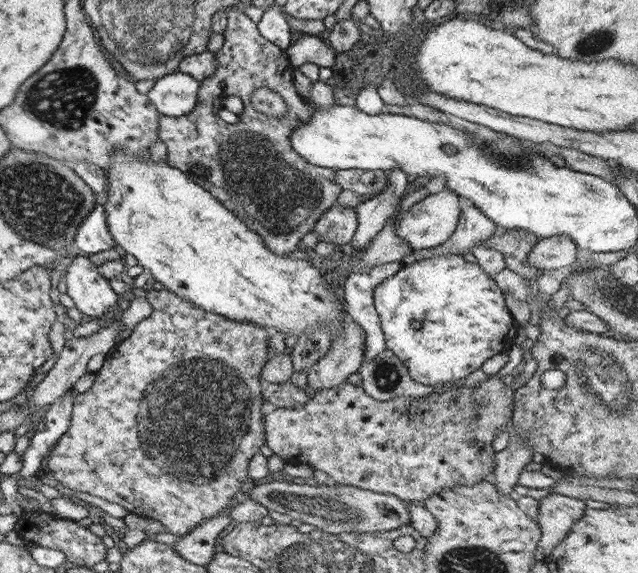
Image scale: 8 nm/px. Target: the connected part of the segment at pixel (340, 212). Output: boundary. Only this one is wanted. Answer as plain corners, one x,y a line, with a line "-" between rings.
333,205
316,221
312,233
317,233
319,242
347,248
358,227
357,209

